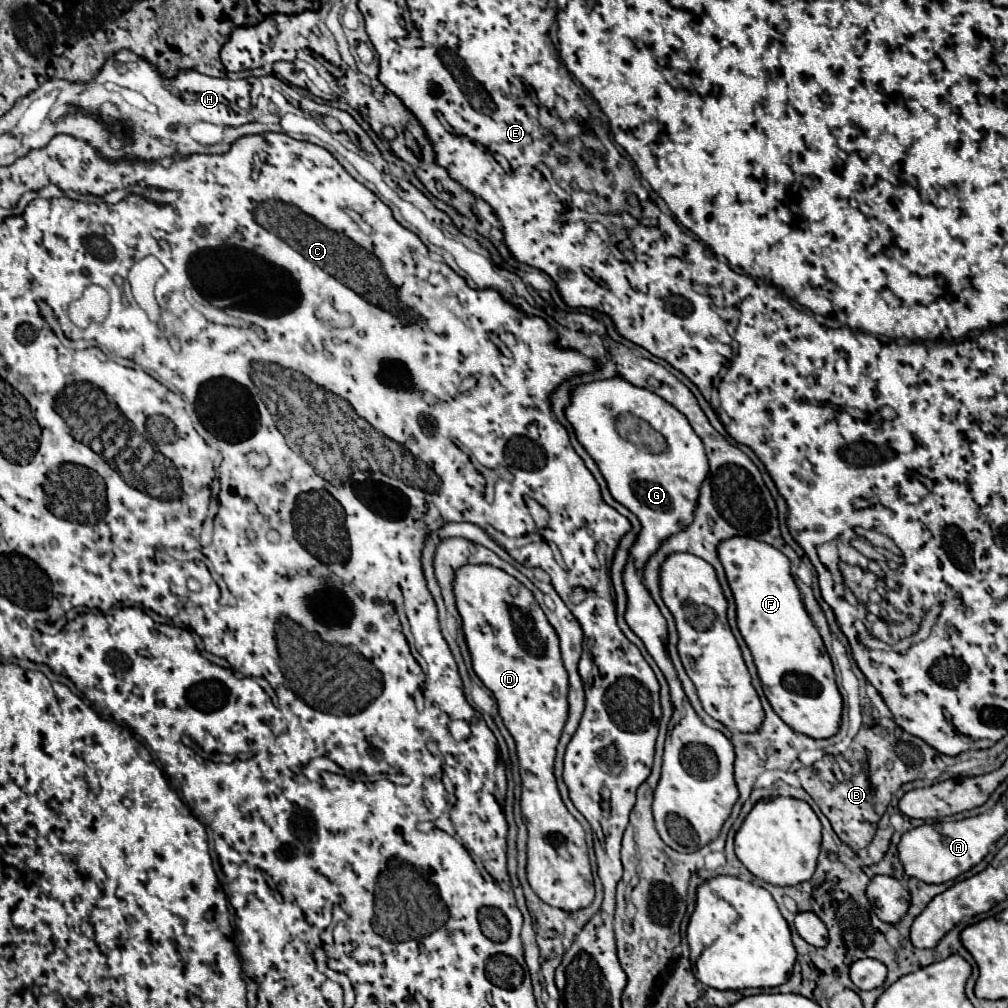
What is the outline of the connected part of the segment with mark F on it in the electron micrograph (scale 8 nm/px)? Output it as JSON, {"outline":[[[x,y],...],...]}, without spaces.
{"outline":[[[731,537],[717,547],[737,607],[737,627],[753,655],[765,697],[775,713],[795,731],[813,739],[831,737],[841,723],[843,699],[825,645],[809,619],[791,577],[789,559],[769,543]]]}

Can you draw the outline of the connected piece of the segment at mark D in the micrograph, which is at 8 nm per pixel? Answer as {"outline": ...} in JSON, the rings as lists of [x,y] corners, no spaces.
{"outline":[[[467,565],[455,571],[455,605],[463,621],[463,635],[471,653],[473,671],[483,685],[495,695],[499,715],[515,739],[519,773],[521,773],[521,813],[527,825],[527,879],[531,889],[551,907],[563,911],[577,911],[587,907],[593,897],[593,877],[587,857],[585,831],[579,821],[567,811],[561,801],[555,777],[555,747],[559,743],[563,725],[567,721],[567,671],[561,661],[559,637],[549,625],[543,609],[537,605],[533,593],[515,577],[491,565]]]}

